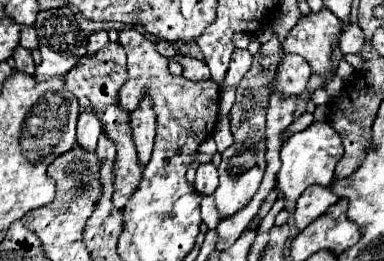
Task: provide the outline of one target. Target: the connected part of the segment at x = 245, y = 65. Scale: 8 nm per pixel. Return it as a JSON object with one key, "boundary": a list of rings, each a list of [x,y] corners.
{"boundary":[[[235,48],[233,50],[233,56],[231,56],[231,66],[227,70],[227,76],[225,76],[225,82],[219,84],[221,88],[225,86],[239,86],[241,78],[247,74],[247,70],[251,68],[251,60],[253,56],[249,54],[249,50],[239,50]]]}

